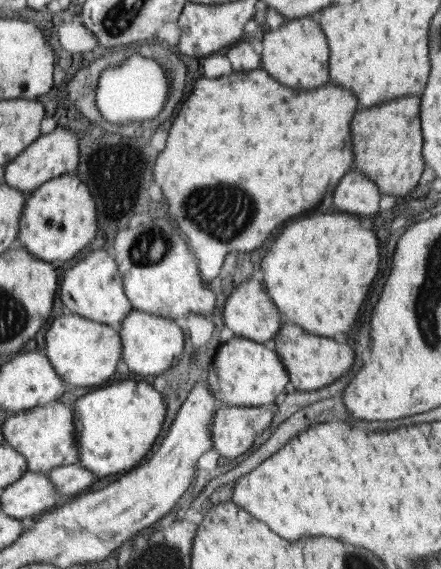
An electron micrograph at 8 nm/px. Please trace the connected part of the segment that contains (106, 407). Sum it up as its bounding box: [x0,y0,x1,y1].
[74,380,166,476]

